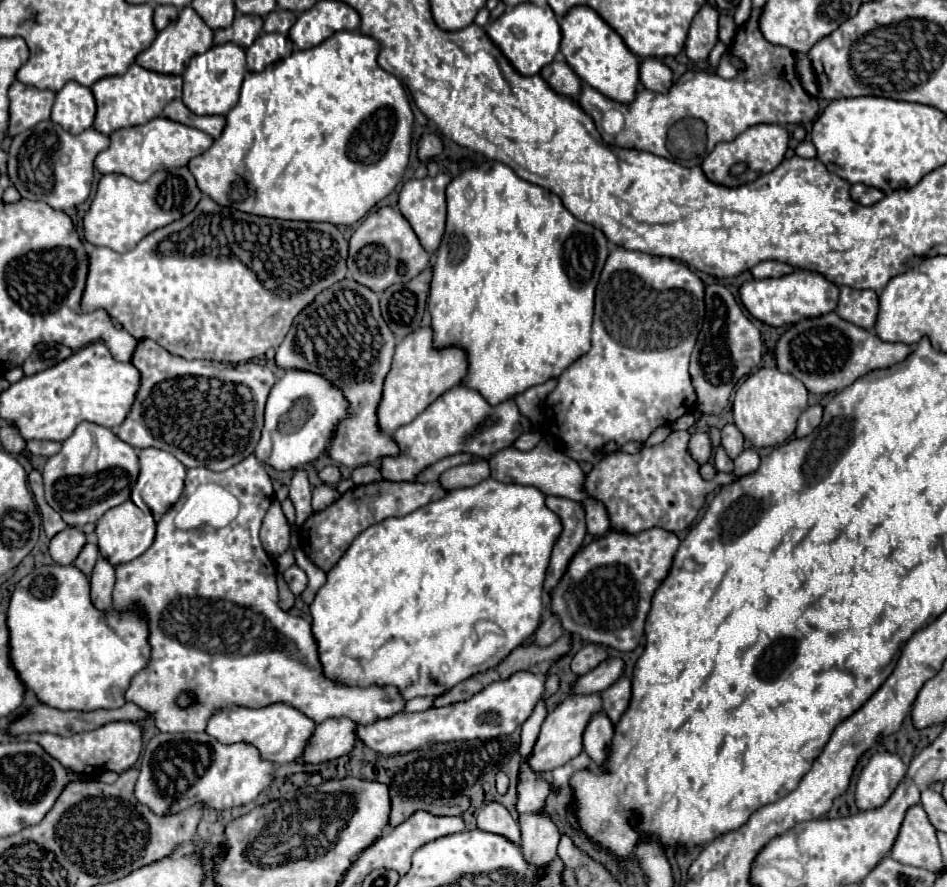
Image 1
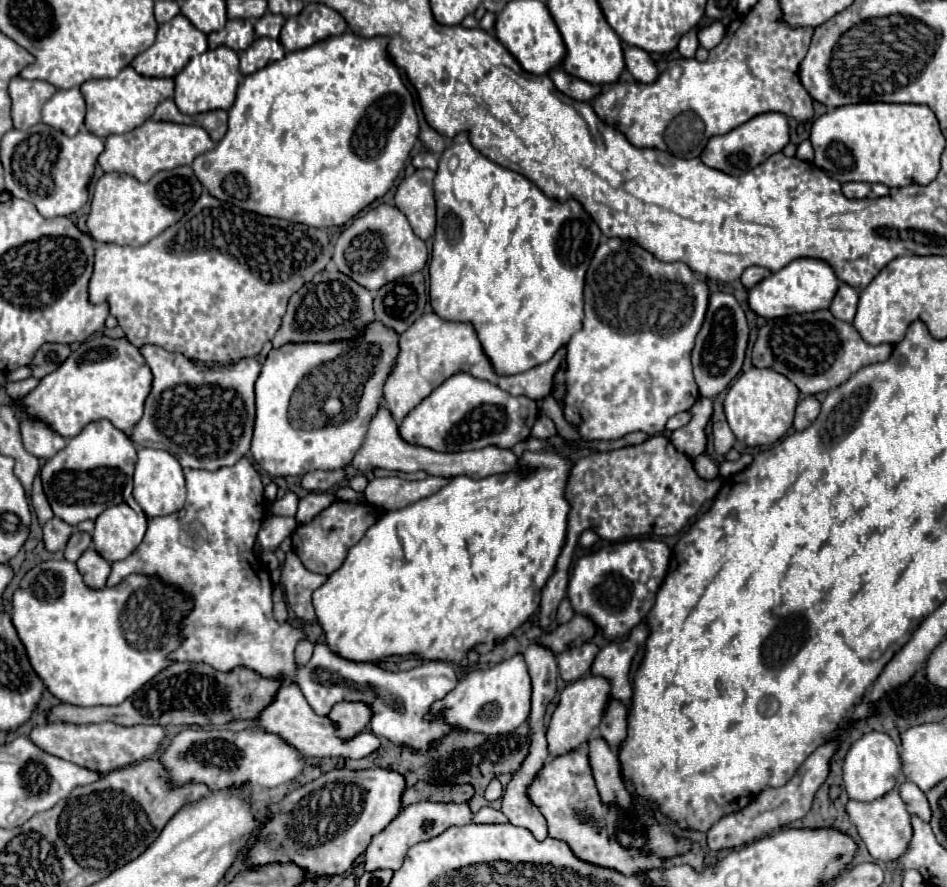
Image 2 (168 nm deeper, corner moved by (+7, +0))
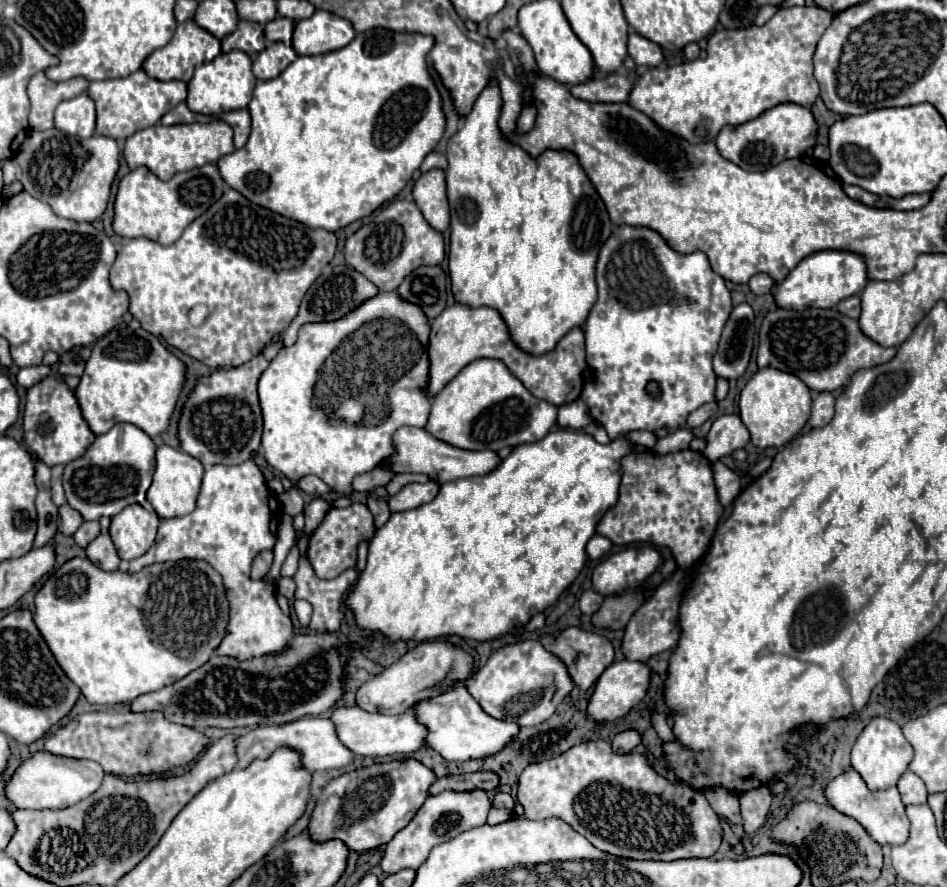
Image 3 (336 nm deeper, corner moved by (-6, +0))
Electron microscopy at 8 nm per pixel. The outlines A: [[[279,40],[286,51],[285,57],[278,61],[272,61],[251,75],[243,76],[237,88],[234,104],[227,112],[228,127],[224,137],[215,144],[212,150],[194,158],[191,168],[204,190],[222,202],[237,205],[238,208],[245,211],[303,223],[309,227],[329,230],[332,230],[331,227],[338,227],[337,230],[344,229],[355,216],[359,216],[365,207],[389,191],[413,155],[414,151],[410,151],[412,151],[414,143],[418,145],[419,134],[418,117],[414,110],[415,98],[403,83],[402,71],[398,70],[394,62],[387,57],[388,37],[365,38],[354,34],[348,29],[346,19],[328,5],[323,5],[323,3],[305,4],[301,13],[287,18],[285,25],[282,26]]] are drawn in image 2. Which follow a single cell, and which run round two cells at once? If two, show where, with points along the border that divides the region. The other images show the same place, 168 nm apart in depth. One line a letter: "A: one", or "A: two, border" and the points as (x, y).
A: two, border (348, 29), (340, 34), (318, 40), (304, 48), (286, 52)

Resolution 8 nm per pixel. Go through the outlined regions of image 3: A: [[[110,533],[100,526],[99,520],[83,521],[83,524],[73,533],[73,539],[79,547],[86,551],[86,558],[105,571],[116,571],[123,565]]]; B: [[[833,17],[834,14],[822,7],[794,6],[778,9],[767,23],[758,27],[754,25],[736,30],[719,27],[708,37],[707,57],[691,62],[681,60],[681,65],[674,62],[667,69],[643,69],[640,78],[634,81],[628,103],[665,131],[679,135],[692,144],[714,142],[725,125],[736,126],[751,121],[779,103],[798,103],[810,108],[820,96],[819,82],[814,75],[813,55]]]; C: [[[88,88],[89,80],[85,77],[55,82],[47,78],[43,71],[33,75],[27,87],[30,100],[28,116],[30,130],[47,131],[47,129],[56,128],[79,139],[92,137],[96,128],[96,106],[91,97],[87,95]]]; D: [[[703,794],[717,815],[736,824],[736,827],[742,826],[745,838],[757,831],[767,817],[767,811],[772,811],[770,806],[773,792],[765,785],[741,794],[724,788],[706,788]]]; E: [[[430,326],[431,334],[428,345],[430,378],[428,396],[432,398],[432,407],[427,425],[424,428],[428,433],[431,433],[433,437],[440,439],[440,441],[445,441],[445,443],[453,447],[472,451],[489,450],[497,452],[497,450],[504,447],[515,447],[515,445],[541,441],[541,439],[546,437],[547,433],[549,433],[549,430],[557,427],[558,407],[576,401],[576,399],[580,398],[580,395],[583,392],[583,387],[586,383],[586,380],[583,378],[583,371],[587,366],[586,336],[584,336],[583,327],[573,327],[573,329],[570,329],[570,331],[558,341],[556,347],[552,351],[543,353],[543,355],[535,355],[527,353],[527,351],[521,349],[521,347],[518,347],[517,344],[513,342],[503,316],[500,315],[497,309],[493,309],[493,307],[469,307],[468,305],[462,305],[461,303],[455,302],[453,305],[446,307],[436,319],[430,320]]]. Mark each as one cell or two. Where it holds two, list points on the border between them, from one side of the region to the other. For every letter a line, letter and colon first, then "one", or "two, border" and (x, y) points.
A: two, border (104, 530), (94, 538), (84, 548)
B: one
C: two, border (86, 92), (63, 100), (54, 109), (54, 127)
D: two, border (738, 794), (737, 799), (742, 825)
E: two, border (431, 397), (471, 360), (488, 357), (498, 358), (533, 394), (557, 407)

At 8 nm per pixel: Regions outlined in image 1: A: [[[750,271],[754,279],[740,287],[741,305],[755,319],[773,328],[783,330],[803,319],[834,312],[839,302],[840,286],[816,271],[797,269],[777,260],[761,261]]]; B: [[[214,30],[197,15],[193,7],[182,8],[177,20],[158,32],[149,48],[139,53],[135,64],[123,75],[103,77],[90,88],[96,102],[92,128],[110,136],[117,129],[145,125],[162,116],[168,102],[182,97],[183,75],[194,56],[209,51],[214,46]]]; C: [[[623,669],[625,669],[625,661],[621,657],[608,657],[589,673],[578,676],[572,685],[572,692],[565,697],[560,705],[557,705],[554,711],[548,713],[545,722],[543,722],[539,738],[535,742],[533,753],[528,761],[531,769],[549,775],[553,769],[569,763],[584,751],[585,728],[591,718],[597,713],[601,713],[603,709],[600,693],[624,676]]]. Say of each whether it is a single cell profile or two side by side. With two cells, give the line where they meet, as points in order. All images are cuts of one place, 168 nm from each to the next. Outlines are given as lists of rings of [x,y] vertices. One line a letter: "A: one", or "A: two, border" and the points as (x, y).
A: two, border (794, 269), (780, 276), (754, 279)
B: two, border (135, 62), (148, 70), (178, 74), (180, 76)
C: two, border (571, 692), (583, 694), (590, 692), (599, 693)

